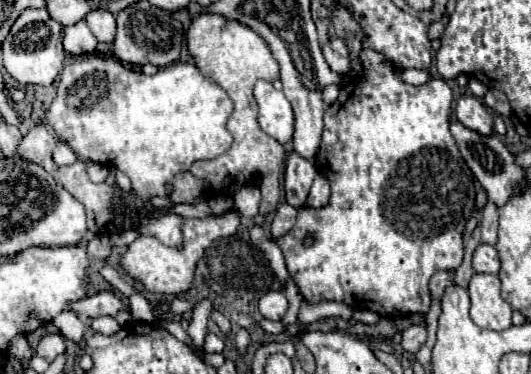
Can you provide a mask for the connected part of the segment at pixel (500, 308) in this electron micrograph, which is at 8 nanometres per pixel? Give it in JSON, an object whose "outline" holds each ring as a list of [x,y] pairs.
{"outline":[[[474,274],[470,280],[470,318],[476,326],[488,330],[506,330],[512,326],[512,308],[500,296],[500,280],[494,274]]]}

